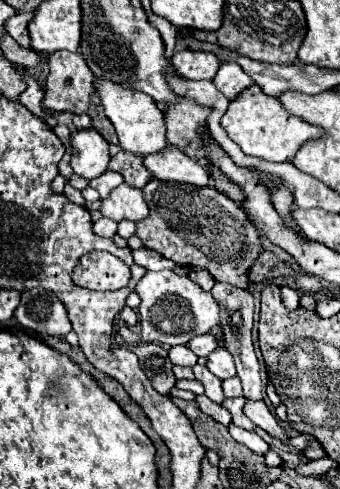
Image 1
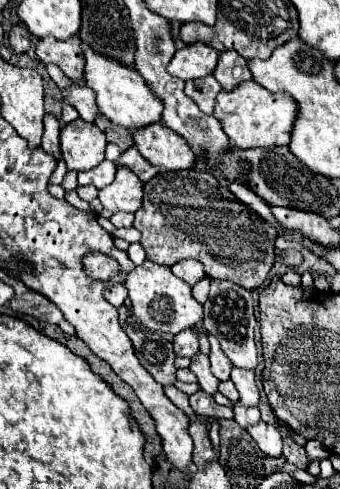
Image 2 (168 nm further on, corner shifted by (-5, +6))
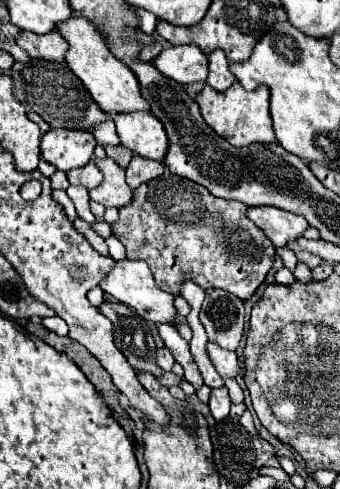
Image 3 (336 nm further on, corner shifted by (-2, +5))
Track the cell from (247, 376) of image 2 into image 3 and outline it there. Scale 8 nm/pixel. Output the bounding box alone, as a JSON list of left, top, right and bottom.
[206,341,238,379]

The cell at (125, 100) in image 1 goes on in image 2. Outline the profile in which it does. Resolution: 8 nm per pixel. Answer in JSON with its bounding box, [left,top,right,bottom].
[83,46,163,132]

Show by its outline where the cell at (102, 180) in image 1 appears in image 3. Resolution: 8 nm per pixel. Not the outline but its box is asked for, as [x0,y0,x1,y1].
[66,163,102,189]

